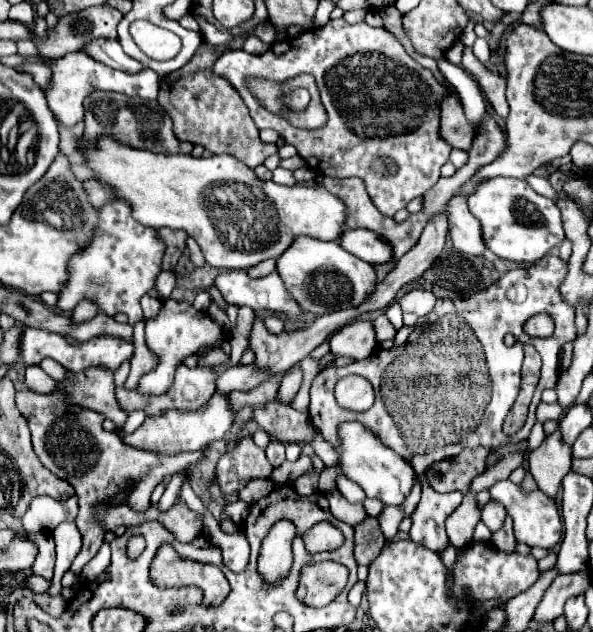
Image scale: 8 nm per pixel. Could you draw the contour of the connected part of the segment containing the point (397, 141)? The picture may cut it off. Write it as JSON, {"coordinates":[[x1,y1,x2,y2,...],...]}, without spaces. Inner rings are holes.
{"coordinates":[[329,20,323,28,307,30,301,36,285,38,275,42,265,54,253,56,245,50,233,50,225,52,217,58,213,64,215,76,223,76,235,90,241,94,245,104,251,110,251,118,255,120,257,128,273,128,281,134,281,138,295,146,299,150,299,156,315,170,325,176,337,176,337,178,349,178,357,176,365,182,365,188,377,206,377,210,385,216,393,216,397,210,405,208,413,198,421,198,429,188,433,188,439,180,439,168,449,160,451,146,439,136,439,104,445,96,453,94,453,86,441,84,431,70,417,64,401,46,401,42,387,32,385,28,373,28,367,22,359,24,347,24,345,20],[297,74,311,74,321,90,321,98,325,104,325,110,329,114,329,122,325,128,319,130,303,130,291,126,285,118,265,110,249,92,245,78,247,76,259,76,275,82,283,82,287,78,293,78],[381,158,391,158,397,164,397,174,387,174,387,180,379,180,371,166,377,166,379,172,385,172,385,164]]}

